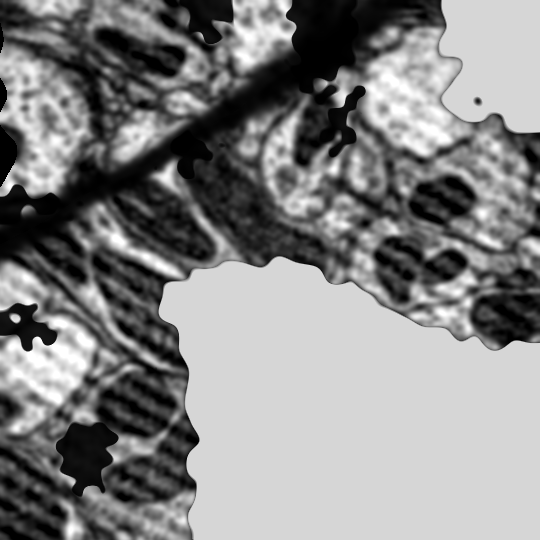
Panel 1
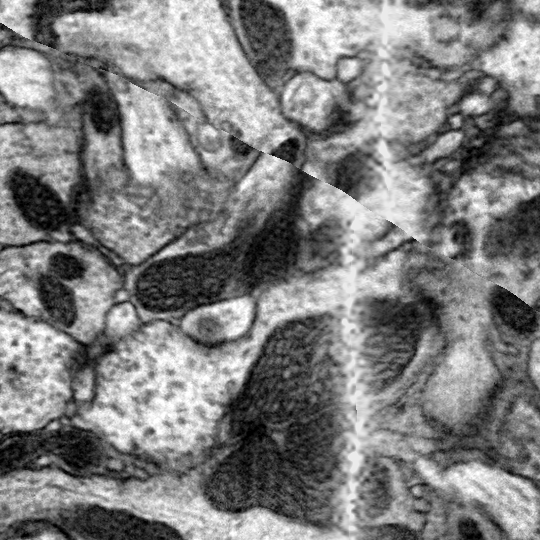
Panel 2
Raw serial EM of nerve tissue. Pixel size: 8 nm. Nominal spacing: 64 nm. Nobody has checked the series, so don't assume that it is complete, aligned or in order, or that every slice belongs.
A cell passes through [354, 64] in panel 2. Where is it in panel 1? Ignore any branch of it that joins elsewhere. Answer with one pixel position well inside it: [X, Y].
[220, 55]

